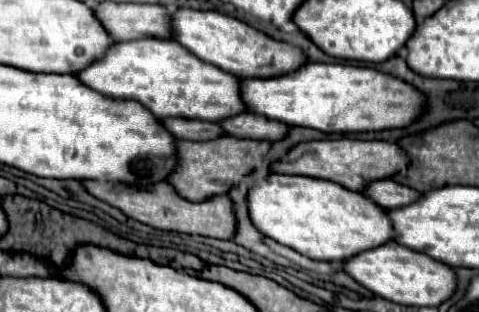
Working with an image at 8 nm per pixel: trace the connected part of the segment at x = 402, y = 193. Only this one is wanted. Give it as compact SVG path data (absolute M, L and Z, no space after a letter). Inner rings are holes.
M392 179L370 181L362 193L384 209L394 209L396 205L408 205L408 201L412 201L412 197L420 197L420 193L416 193L414 189L404 187Z

